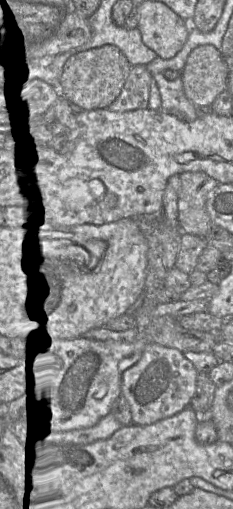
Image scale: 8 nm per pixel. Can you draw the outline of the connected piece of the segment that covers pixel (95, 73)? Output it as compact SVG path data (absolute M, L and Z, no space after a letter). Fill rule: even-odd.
M115 45L80 51L68 58L61 75L61 95L85 111L106 109L119 96L131 65Z

